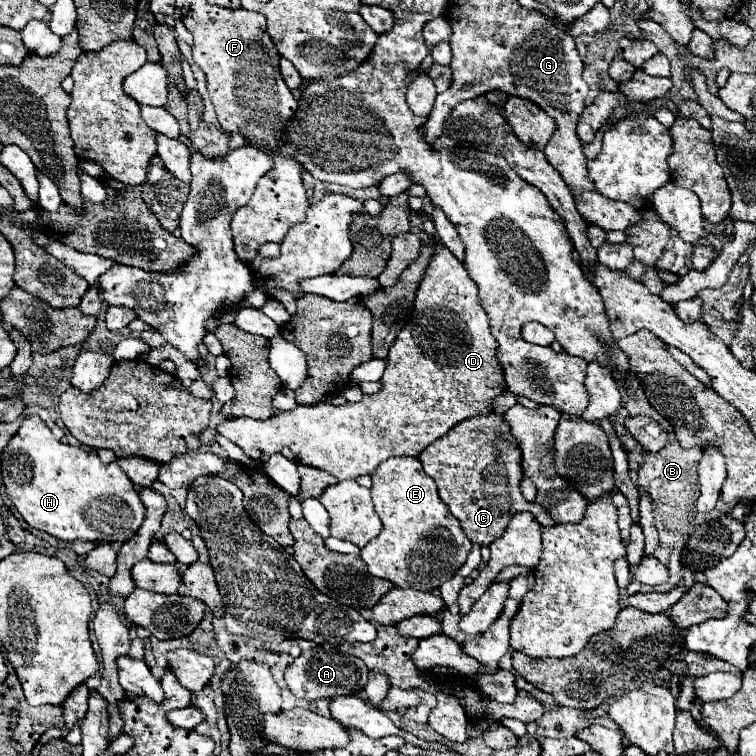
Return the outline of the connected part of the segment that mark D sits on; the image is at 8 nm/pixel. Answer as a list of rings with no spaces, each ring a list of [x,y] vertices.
[[[430,242],[432,248],[434,248],[434,258],[424,274],[424,280],[416,292],[416,302],[414,302],[414,312],[412,312],[412,320],[406,324],[406,328],[398,334],[396,342],[392,344],[390,348],[390,354],[386,358],[386,372],[382,376],[382,390],[374,396],[368,396],[356,404],[350,404],[346,402],[344,406],[330,406],[326,402],[320,402],[320,404],[312,404],[312,406],[296,406],[294,410],[286,410],[286,412],[278,412],[274,416],[270,416],[268,420],[252,420],[252,418],[228,418],[224,420],[222,424],[218,424],[220,428],[220,434],[224,438],[228,438],[230,442],[234,442],[236,446],[240,446],[244,450],[244,454],[248,458],[252,458],[254,462],[264,462],[268,460],[272,454],[278,454],[284,446],[292,450],[294,458],[300,462],[300,464],[306,464],[306,466],[312,466],[312,468],[320,468],[324,472],[330,472],[332,476],[336,476],[338,480],[354,480],[362,474],[372,474],[372,470],[378,468],[378,464],[386,458],[392,458],[392,456],[418,456],[428,444],[432,444],[434,440],[438,440],[440,436],[444,436],[454,424],[466,420],[466,418],[474,418],[474,416],[486,416],[492,412],[492,402],[496,396],[500,396],[502,392],[506,392],[506,380],[504,380],[504,370],[496,358],[496,340],[494,336],[490,334],[490,324],[488,324],[488,316],[480,304],[480,298],[478,298],[478,288],[474,284],[474,280],[468,276],[464,264],[460,260],[456,260],[446,246],[440,246],[440,244],[434,244]]]

